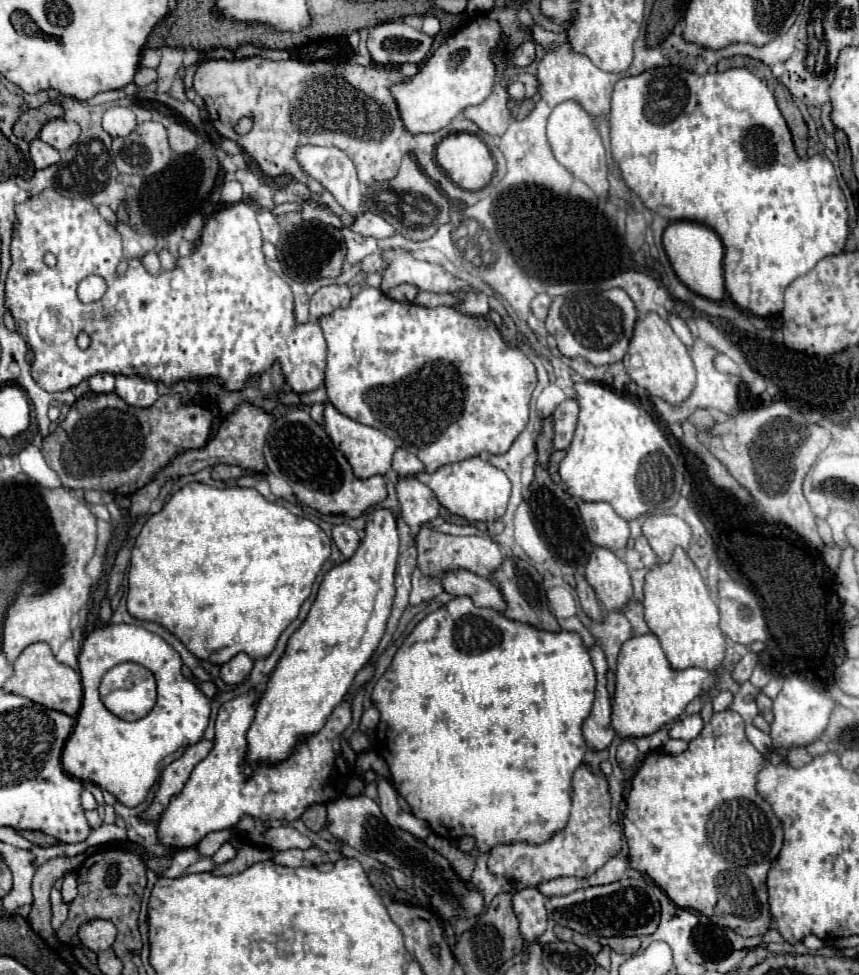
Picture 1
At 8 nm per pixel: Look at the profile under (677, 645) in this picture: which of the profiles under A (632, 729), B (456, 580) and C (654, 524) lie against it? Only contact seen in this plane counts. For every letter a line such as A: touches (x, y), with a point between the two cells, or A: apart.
A: touches (668, 660)
B: apart
C: touches (672, 554)

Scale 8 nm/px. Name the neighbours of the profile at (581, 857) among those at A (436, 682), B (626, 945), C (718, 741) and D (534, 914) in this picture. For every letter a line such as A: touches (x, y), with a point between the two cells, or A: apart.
A: touches (558, 830)
B: apart
C: touches (621, 828)
D: touches (524, 887)

